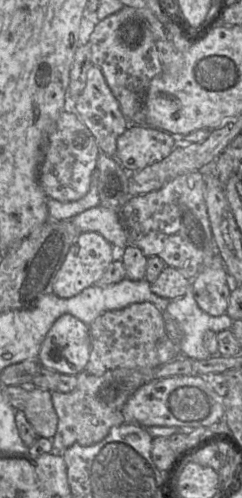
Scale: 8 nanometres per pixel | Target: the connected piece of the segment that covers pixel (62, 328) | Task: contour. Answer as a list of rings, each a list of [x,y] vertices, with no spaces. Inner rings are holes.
[[[71,314],[60,316],[52,325],[38,353],[38,362],[60,374],[77,375],[85,370],[91,351],[89,326]]]

